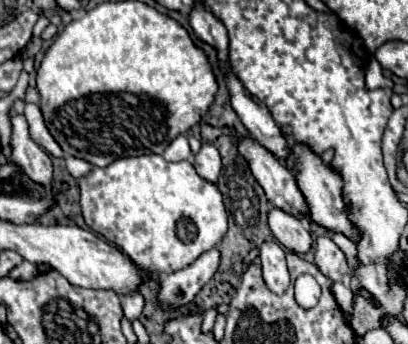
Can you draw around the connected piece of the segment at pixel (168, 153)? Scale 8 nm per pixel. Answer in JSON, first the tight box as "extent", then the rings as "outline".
{"extent":[164,135,190,161],"outline":[[[178,135],[164,151],[164,159],[166,161],[182,161],[182,159],[190,159],[190,145],[186,135]]]}

